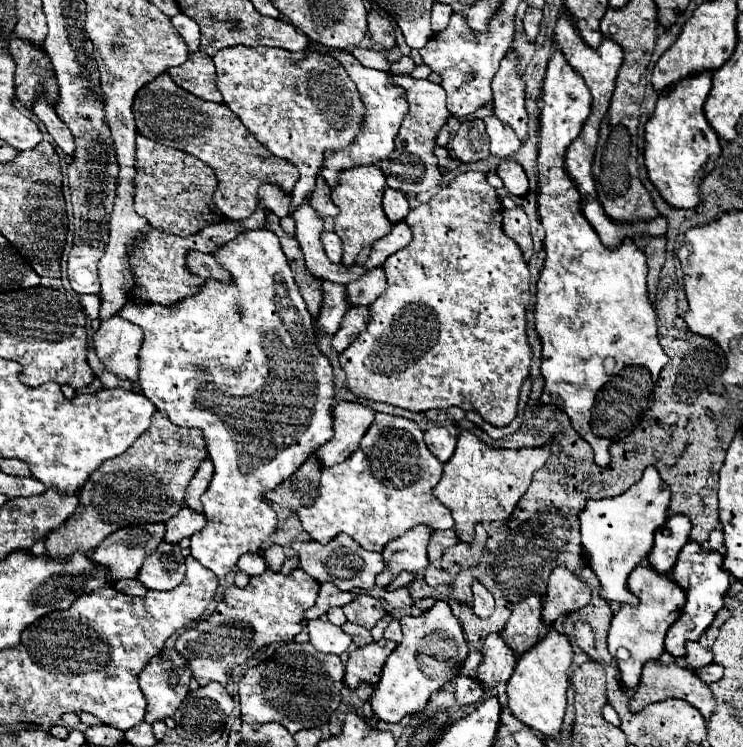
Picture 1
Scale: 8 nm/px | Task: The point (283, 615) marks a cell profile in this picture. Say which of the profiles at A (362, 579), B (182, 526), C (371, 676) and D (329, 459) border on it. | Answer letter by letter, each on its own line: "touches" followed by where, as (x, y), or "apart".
A: touches (309, 575)
B: apart
C: apart
D: apart

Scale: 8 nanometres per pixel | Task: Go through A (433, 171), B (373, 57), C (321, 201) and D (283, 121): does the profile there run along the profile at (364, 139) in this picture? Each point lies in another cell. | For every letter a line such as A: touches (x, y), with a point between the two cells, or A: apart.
A: touches (404, 114)
B: touches (365, 65)
C: touches (327, 184)
D: touches (356, 91)

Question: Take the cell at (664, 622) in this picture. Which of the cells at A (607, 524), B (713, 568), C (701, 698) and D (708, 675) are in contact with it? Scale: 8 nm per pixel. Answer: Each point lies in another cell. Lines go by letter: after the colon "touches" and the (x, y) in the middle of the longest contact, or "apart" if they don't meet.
A: touches (630, 590)
B: touches (681, 611)
C: touches (641, 670)
D: apart

